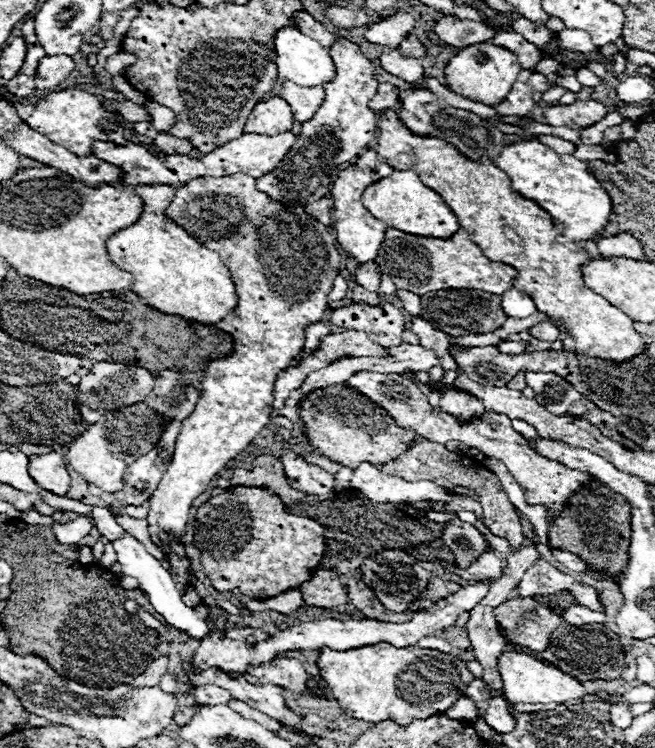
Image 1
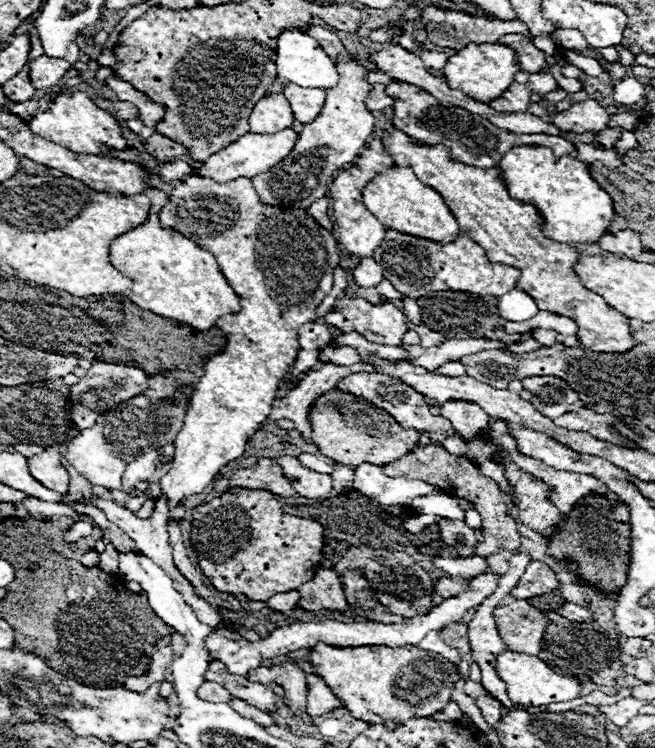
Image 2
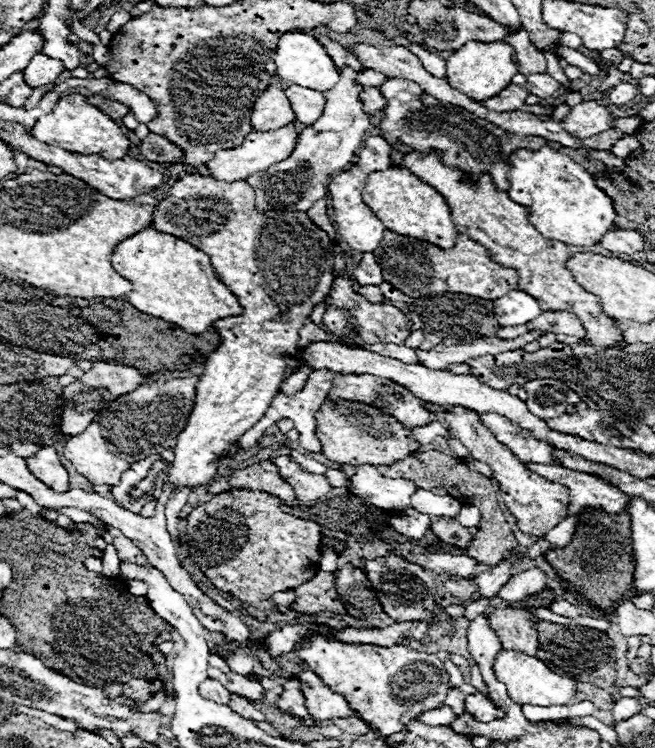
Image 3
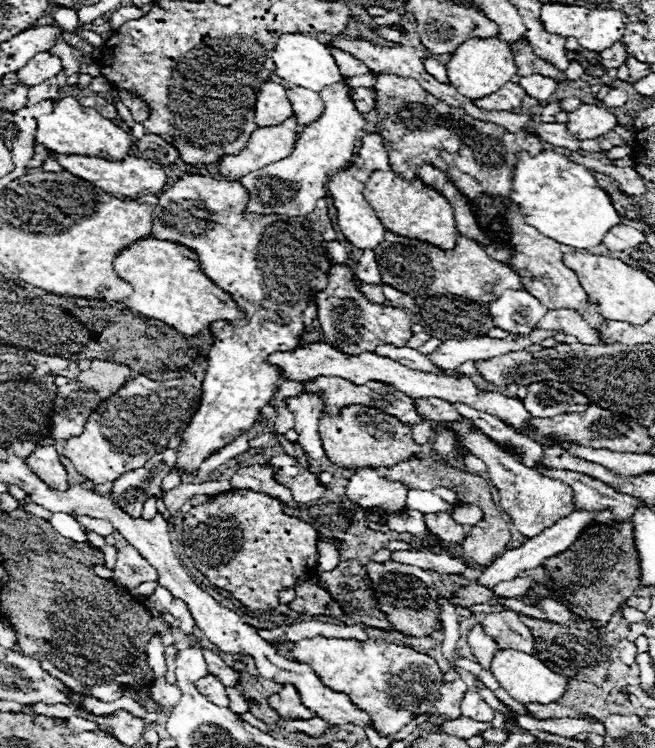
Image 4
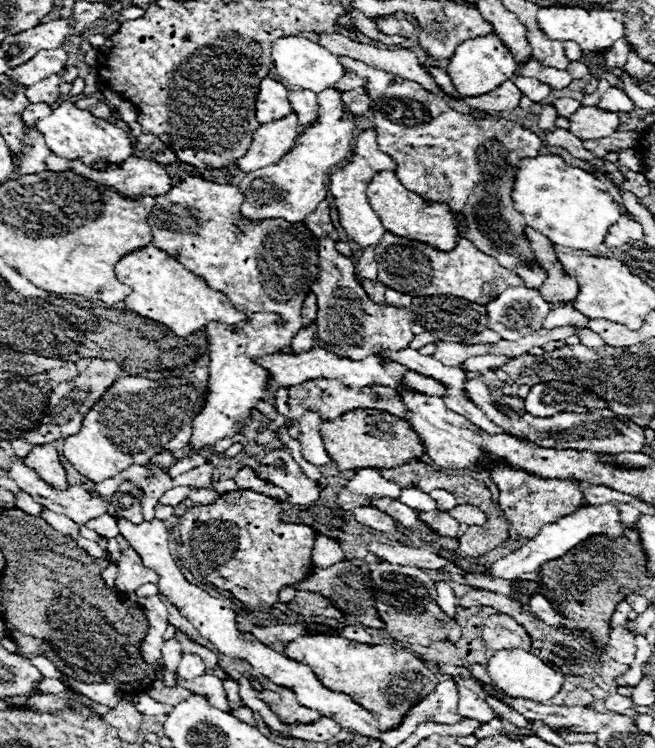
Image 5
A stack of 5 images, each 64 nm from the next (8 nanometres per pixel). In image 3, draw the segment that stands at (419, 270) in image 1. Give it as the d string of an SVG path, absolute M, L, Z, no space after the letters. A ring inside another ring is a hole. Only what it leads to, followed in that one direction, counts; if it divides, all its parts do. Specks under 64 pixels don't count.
M386 230L382 244L374 250L374 256L382 268L384 280L410 298L432 296L434 292L454 292L454 294L468 294L484 300L496 300L498 296L510 292L510 288L518 288L516 270L504 268L502 264L494 262L484 246L476 244L464 234L456 238L454 248L442 250L430 242L410 236L400 236L396 232Z

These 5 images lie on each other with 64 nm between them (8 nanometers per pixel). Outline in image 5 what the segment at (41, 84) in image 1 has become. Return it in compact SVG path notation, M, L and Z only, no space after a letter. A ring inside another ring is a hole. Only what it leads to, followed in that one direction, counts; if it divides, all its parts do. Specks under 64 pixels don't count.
M54 48L50 52L38 52L34 60L28 60L18 68L10 68L8 76L22 86L32 86L38 80L64 70L66 62L68 62L68 52L64 48Z

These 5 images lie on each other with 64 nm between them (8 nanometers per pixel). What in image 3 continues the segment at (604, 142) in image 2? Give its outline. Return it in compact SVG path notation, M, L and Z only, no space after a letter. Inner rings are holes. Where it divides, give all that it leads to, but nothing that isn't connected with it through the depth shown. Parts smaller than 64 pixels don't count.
M610 128L598 136L582 140L582 146L588 150L610 150L622 136L624 136L624 132L620 128Z

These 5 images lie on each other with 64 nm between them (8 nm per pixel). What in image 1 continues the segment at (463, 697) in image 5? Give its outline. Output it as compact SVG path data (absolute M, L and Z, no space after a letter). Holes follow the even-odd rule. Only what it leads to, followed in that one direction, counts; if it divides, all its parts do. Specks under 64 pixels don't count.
M490 698L484 720L490 724L496 732L510 732L514 728L514 716L510 714L510 704L504 698Z

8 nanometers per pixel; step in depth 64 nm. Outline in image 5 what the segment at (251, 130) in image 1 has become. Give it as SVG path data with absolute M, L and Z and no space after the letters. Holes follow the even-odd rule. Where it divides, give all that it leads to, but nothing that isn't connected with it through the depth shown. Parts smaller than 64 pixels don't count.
M270 76L262 78L258 86L258 98L256 98L258 122L266 124L272 120L280 120L290 112L292 112L292 106L288 102L288 88Z

